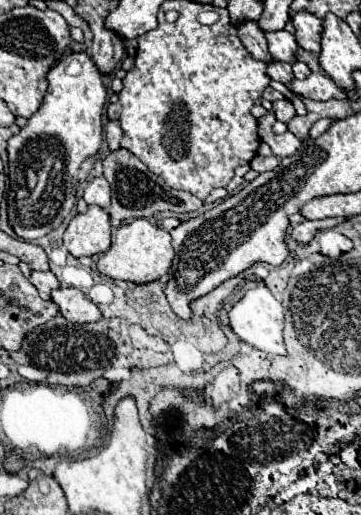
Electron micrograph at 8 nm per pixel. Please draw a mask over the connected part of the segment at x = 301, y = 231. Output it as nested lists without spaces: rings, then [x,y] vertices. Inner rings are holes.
[[[325,218],[325,220],[305,220],[299,224],[299,228],[293,230],[291,238],[299,244],[309,244],[313,240],[313,236],[317,234],[317,230],[325,230],[325,228],[333,228],[339,222],[343,222],[345,218]]]

